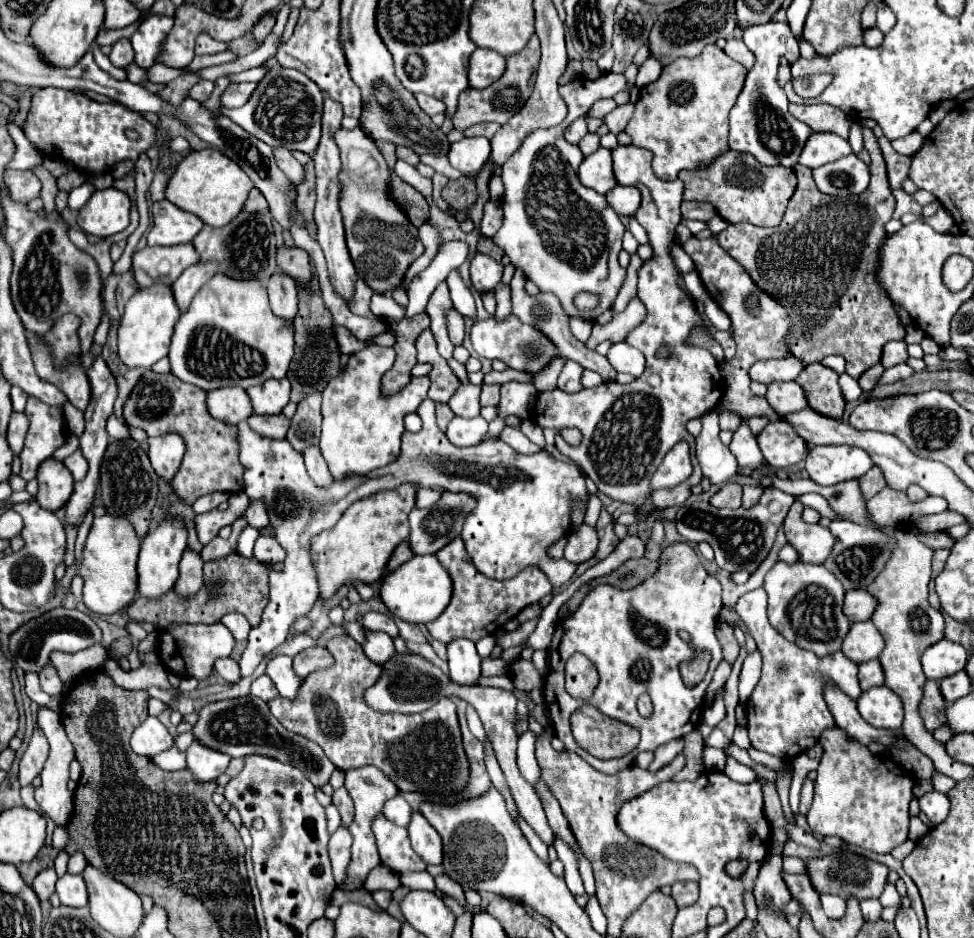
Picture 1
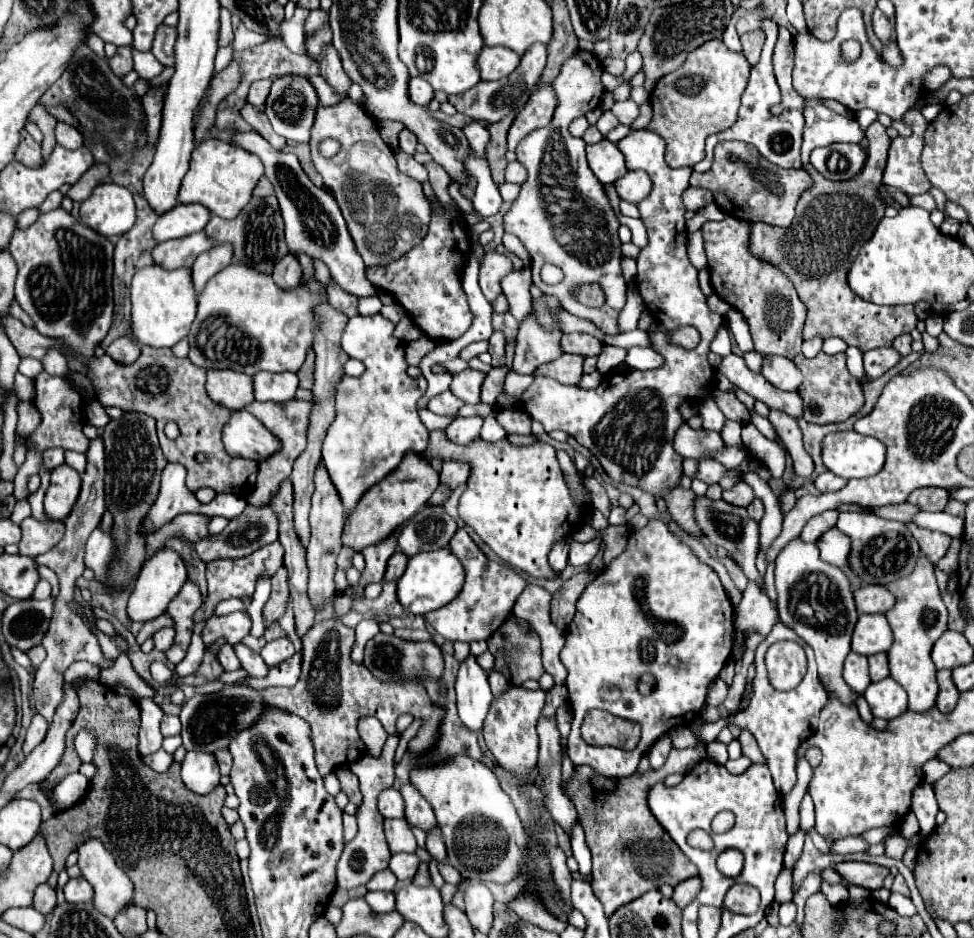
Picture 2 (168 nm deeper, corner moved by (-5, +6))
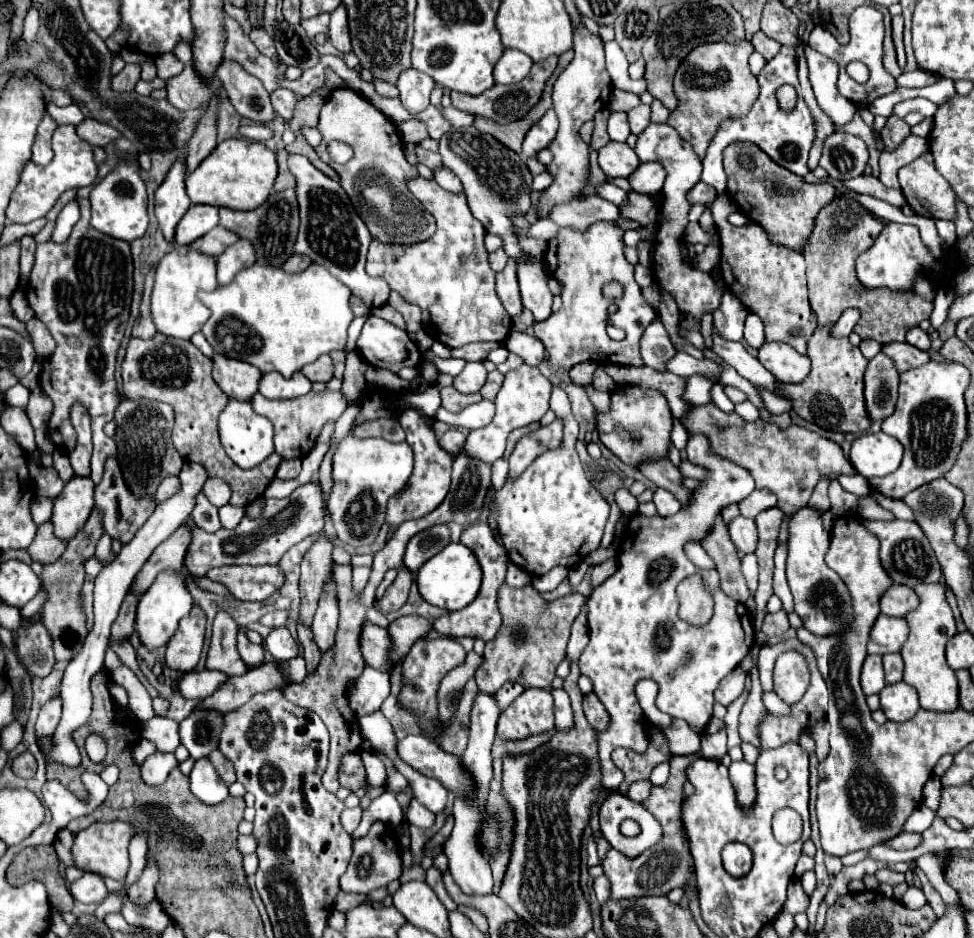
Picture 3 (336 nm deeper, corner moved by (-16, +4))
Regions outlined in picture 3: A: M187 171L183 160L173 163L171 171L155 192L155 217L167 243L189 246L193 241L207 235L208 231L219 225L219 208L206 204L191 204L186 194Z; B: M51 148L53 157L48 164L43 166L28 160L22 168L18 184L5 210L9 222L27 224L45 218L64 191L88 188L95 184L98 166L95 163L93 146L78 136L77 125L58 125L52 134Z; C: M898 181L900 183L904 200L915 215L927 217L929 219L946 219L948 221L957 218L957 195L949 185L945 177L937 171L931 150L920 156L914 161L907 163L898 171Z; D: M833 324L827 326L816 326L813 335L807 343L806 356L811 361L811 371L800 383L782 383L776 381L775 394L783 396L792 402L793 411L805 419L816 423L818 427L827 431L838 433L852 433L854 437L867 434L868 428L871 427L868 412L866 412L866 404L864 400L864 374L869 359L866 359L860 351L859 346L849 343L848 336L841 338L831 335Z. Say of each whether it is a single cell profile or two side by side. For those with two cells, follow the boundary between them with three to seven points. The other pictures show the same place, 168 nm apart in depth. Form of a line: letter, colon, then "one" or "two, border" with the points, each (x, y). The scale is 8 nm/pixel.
A: two, border (190, 203), (176, 224), (174, 232), (175, 243)
B: one
C: one
D: one

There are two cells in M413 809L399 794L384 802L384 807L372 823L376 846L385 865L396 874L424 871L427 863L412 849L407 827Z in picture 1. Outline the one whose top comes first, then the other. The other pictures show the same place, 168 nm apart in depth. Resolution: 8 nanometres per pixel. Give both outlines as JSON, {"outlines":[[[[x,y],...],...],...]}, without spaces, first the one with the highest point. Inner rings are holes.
{"outlines":[[[[399,794],[392,796],[392,799],[384,802],[384,807],[381,812],[386,819],[392,821],[396,826],[405,828],[409,825],[409,819],[412,813],[412,807]]],[[[383,814],[377,816],[371,827],[382,865],[396,874],[426,870],[427,863],[412,849],[407,828],[396,826]]]]}

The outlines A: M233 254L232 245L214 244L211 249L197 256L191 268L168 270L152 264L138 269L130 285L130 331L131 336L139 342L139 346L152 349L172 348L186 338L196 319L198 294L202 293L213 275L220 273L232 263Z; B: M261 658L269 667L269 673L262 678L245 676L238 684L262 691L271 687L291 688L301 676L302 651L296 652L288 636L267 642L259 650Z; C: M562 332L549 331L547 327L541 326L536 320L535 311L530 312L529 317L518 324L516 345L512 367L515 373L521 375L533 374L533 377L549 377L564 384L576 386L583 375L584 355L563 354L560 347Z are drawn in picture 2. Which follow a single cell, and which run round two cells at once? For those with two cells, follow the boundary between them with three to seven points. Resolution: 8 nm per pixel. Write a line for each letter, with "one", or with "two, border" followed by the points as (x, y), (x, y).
A: two, border (190, 268), (190, 281), (197, 294)
B: two, border (295, 651), (284, 661), (269, 668)
C: two, border (562, 354), (556, 359), (542, 363), (531, 373)

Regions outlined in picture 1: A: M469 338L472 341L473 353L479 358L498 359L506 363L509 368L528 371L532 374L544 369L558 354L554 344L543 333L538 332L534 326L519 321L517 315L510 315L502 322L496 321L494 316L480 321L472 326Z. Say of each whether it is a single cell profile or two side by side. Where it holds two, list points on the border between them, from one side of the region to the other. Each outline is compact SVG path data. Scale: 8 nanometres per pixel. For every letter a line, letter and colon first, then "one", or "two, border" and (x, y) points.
A: one

